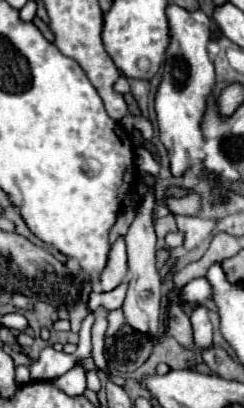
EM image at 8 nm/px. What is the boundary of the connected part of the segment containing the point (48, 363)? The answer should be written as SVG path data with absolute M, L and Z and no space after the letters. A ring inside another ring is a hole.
M90 313L82 323L80 347L76 349L74 355L66 355L66 353L56 351L54 347L48 347L48 351L44 351L42 357L30 365L30 379L32 381L50 381L54 377L68 373L72 367L82 365L92 355L92 345L90 345L92 325L94 325L94 313Z

